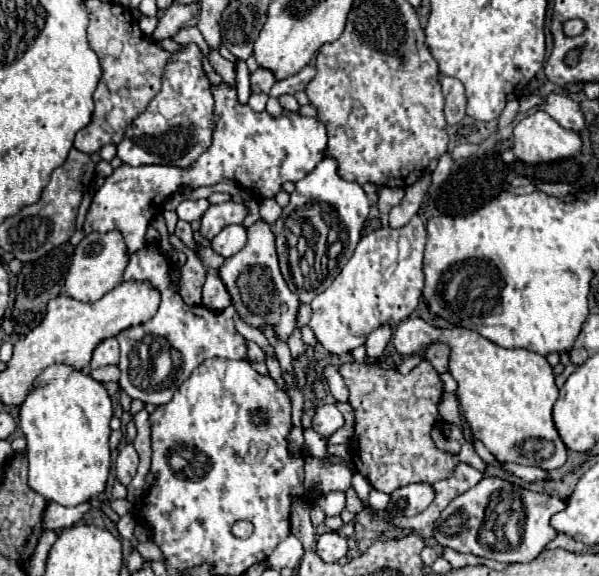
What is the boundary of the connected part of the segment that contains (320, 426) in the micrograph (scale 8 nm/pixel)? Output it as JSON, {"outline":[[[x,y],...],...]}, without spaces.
{"outline":[[[324,404],[316,408],[316,416],[312,420],[312,426],[318,434],[322,434],[324,438],[332,436],[338,428],[344,426],[344,418],[340,414],[340,410],[334,404]]]}

